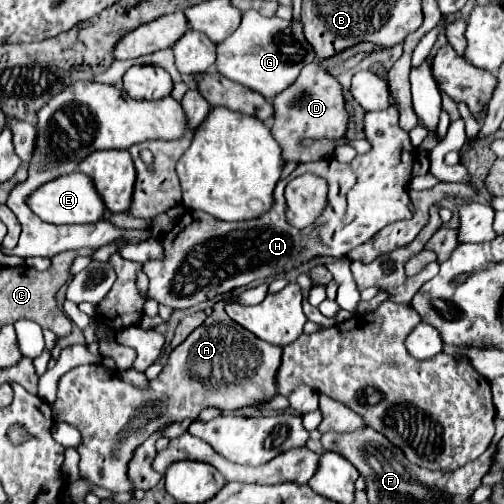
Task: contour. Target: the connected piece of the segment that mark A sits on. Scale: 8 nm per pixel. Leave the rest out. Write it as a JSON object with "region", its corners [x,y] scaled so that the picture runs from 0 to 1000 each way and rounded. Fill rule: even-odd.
{"region":[[[442,595],[427,599],[423,623],[411,627],[411,635],[407,635],[407,647],[438,643],[446,651],[383,655],[371,667],[371,675],[335,702],[335,718],[327,722],[319,746],[312,754],[300,754],[296,774],[276,774],[260,762],[248,762],[232,742],[216,738],[200,722],[153,726],[153,730],[137,734],[129,746],[121,746],[117,770],[113,770],[113,794],[101,802],[101,813],[105,813],[109,833],[149,845],[165,865],[165,877],[153,889],[153,897],[161,905],[161,917],[157,917],[161,948],[181,952],[185,960],[212,968],[224,980],[264,976],[264,956],[252,944],[256,913],[264,909],[264,897],[272,893],[272,885],[284,881],[315,845],[323,845],[331,837],[359,837],[367,829],[391,833],[395,817],[415,806],[438,810],[442,817],[458,817],[458,813],[470,813],[482,806],[506,806],[510,798],[550,782],[542,770],[542,710],[546,710],[546,734],[550,734],[562,694],[550,687],[542,694],[542,683],[506,671],[498,659],[490,659],[486,651],[466,643],[446,623],[446,615],[442,615],[446,603],[450,599],[442,599]]]}

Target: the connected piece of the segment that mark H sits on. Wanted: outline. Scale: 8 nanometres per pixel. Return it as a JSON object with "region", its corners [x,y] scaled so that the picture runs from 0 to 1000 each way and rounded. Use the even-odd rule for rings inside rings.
{"region":[[[776,210],[728,222],[720,230],[720,262],[724,278],[736,286],[732,302],[708,306],[692,325],[681,325],[669,313],[589,325],[569,353],[554,357],[542,413],[514,433],[438,440],[423,437],[423,429],[407,429],[407,421],[371,417],[347,440],[343,456],[323,464],[327,516],[296,516],[284,524],[284,540],[296,552],[296,591],[343,615],[379,611],[411,591],[431,591],[506,556],[585,536],[633,508],[681,512],[696,492],[748,468],[768,444],[812,437],[819,425],[812,417],[808,369],[823,325],[823,290],[815,290],[812,266],[796,258],[788,218]],[[609,341],[649,357],[653,389],[645,421],[625,444],[593,456],[565,433],[569,401],[562,381],[581,353]]]}

